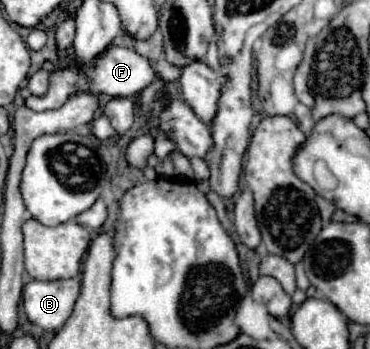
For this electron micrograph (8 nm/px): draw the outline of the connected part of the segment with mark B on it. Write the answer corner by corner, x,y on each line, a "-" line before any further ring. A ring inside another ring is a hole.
80,277
58,281
30,281
24,285
24,311
28,321
46,331
60,329
80,295

